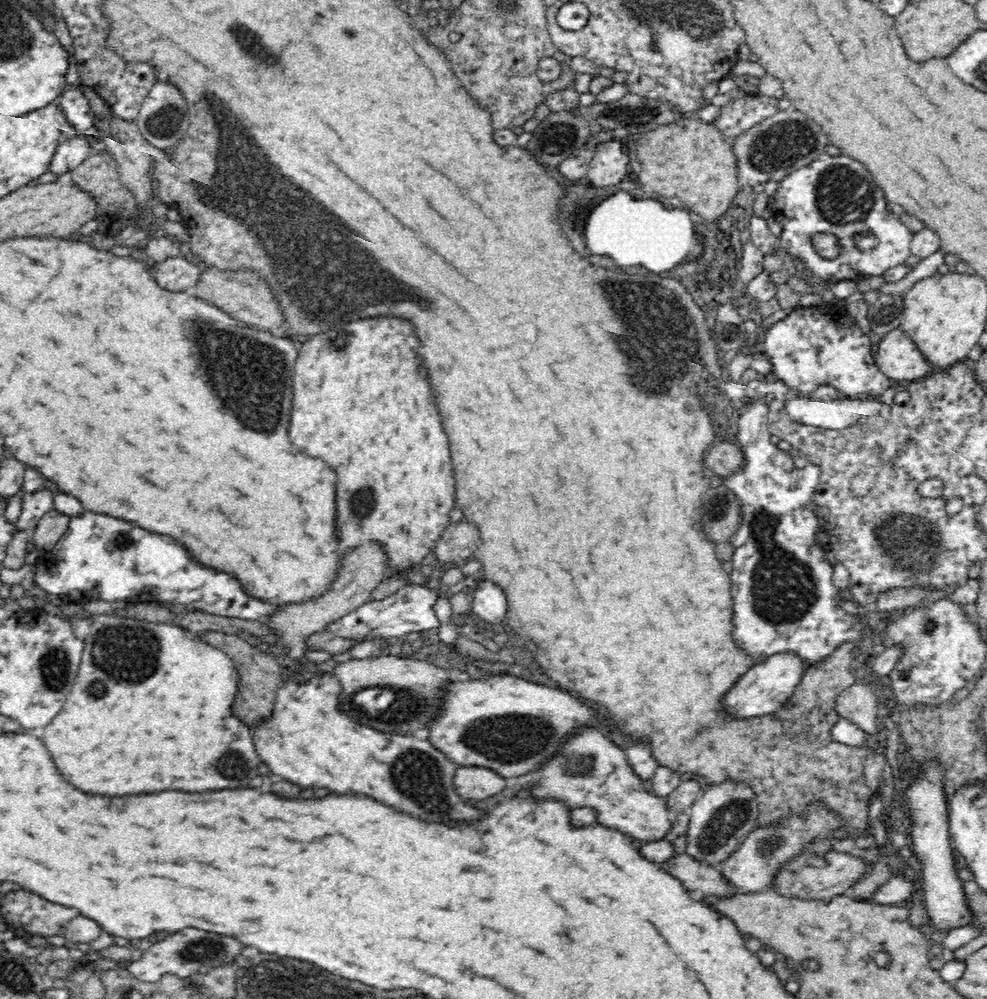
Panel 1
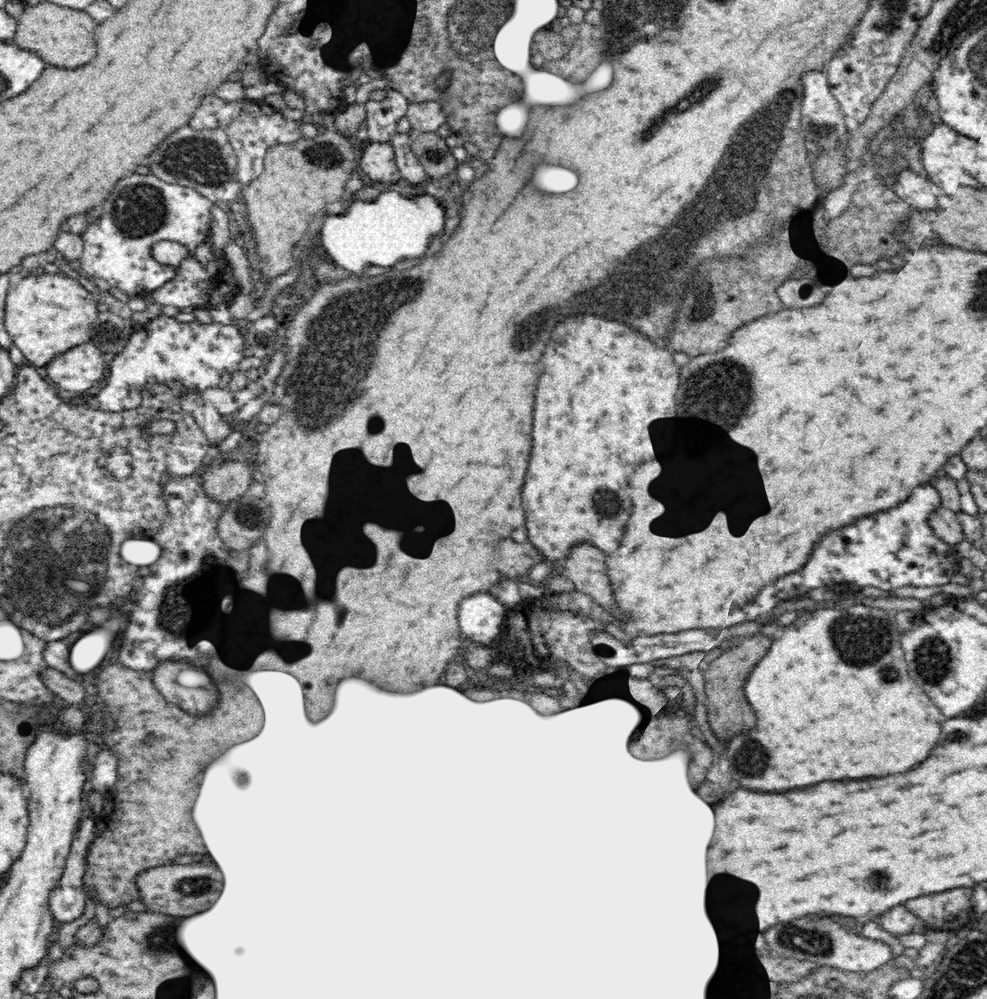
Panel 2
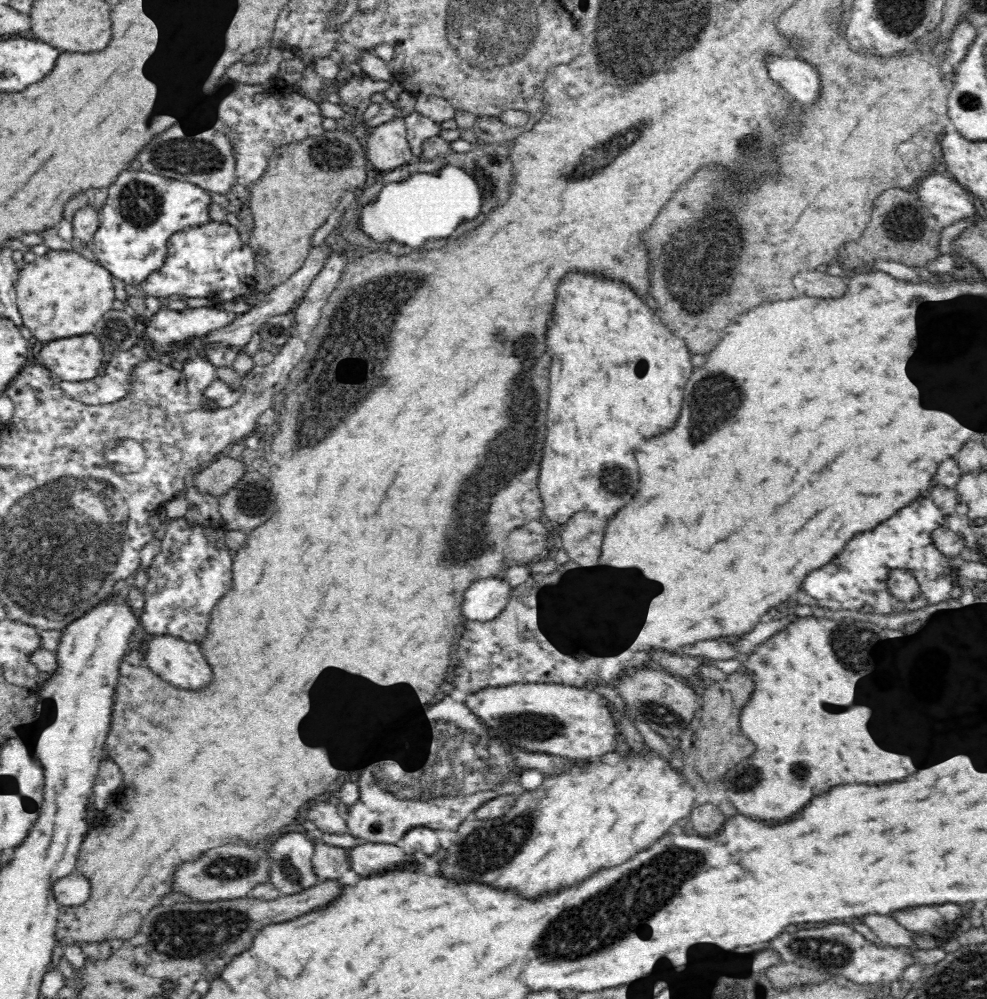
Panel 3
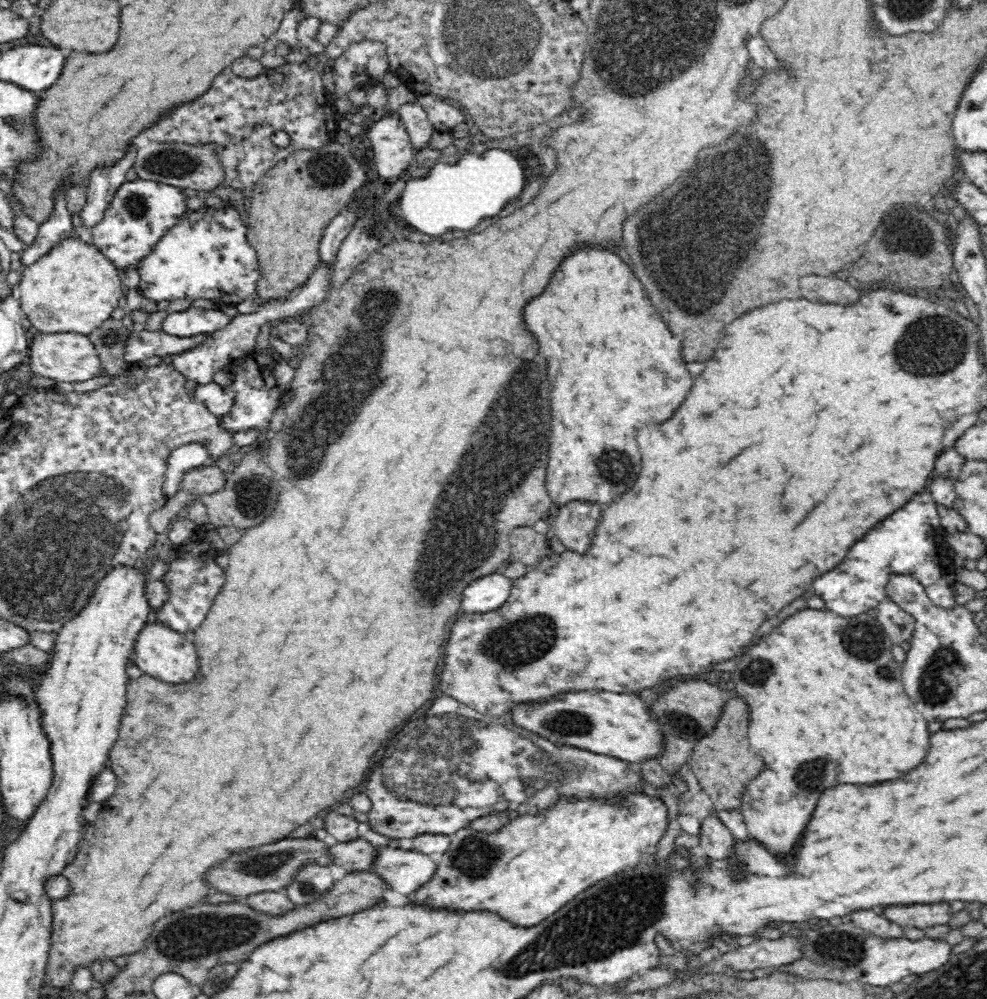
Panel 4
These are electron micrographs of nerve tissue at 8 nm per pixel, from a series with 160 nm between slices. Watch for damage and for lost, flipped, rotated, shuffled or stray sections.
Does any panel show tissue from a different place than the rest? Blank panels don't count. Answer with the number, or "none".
none

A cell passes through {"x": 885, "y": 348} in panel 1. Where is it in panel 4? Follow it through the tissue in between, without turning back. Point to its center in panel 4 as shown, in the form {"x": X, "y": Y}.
{"x": 63, "y": 358}

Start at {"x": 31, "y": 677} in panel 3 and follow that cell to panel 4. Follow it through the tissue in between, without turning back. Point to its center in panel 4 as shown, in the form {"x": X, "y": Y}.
{"x": 0, "y": 637}

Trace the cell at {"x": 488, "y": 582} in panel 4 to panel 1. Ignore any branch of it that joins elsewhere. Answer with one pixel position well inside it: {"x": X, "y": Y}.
{"x": 487, "y": 604}

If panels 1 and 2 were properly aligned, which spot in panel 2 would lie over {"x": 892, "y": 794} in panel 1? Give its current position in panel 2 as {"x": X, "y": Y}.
{"x": 77, "y": 809}

